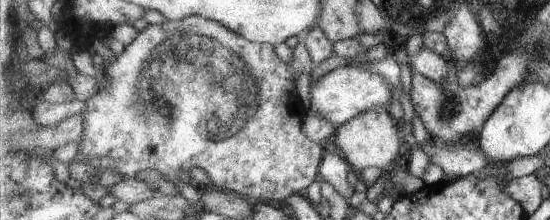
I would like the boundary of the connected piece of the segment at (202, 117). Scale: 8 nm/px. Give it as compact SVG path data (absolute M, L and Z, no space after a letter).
M190 16L183 20L166 20L160 25L149 25L147 28L145 28L141 33L137 35L137 37L129 44L127 47L125 47L125 51L123 51L122 54L118 55L116 57L116 60L112 63L104 64L101 69L103 70L103 76L100 77L100 72L97 74L97 77L95 77L96 81L100 83L100 91L91 97L88 101L88 107L87 110L82 114L85 117L85 124L84 129L86 131L85 133L85 142L79 147L82 157L90 159L91 157L109 157L109 159L112 159L115 163L114 166L109 168L109 171L115 171L118 172L120 179L123 178L135 178L135 175L139 173L139 171L145 171L145 169L154 169L159 174L161 174L163 177L168 177L169 181L170 178L175 181L179 181L179 171L182 171L183 173L189 173L193 168L199 167L200 169L203 169L211 178L212 183L215 187L218 187L223 190L230 190L234 193L239 193L240 195L243 195L245 198L251 199L251 201L256 201L257 203L262 203L263 201L278 201L279 203L285 202L291 195L299 194L299 193L305 193L307 190L307 187L313 183L313 181L319 181L320 180L320 164L321 161L324 159L323 155L323 149L321 149L321 145L318 143L315 143L315 141L311 141L309 137L304 137L301 134L301 126L302 121L306 115L304 112L304 109L301 104L301 99L297 96L297 81L295 81L295 71L291 69L291 65L288 65L288 63L285 63L285 61L281 61L279 59L279 55L277 55L277 51L275 51L275 47L272 44L269 43L256 43L248 41L244 36L238 35L236 32L231 31L231 29L228 29L225 27L225 25L222 25L221 23L203 18L202 16Z

